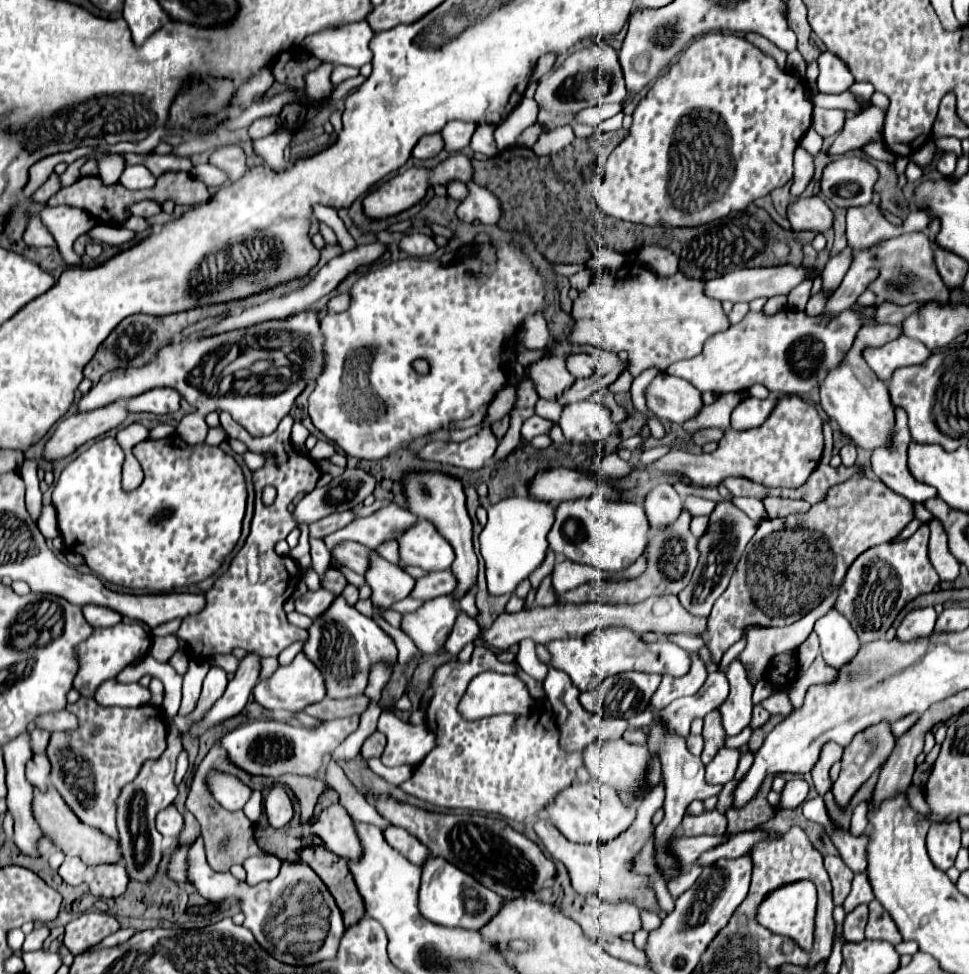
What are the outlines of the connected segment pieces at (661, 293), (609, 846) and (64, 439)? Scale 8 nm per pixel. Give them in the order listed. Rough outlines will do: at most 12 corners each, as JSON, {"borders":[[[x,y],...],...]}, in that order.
{"borders":[[[625,263],[567,339],[665,371],[731,327],[703,281]],[[665,779],[613,843],[579,845],[535,823],[581,895],[659,911],[653,877],[635,859],[653,835]],[[121,399],[67,417],[47,441],[43,457],[57,461],[129,417]]]}

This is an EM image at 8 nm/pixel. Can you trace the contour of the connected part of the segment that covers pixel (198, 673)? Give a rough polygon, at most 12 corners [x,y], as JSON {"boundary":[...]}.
{"boundary":[[191,663],[183,677],[181,717],[195,709],[209,663]]}

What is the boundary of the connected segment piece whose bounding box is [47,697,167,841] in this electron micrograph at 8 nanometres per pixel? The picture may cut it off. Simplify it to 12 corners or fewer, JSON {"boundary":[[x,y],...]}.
{"boundary":[[153,705],[67,709],[53,785],[81,823],[119,841],[121,789],[167,749]]}

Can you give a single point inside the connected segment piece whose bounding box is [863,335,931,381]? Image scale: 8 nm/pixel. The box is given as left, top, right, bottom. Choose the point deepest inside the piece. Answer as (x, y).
(883, 360)

